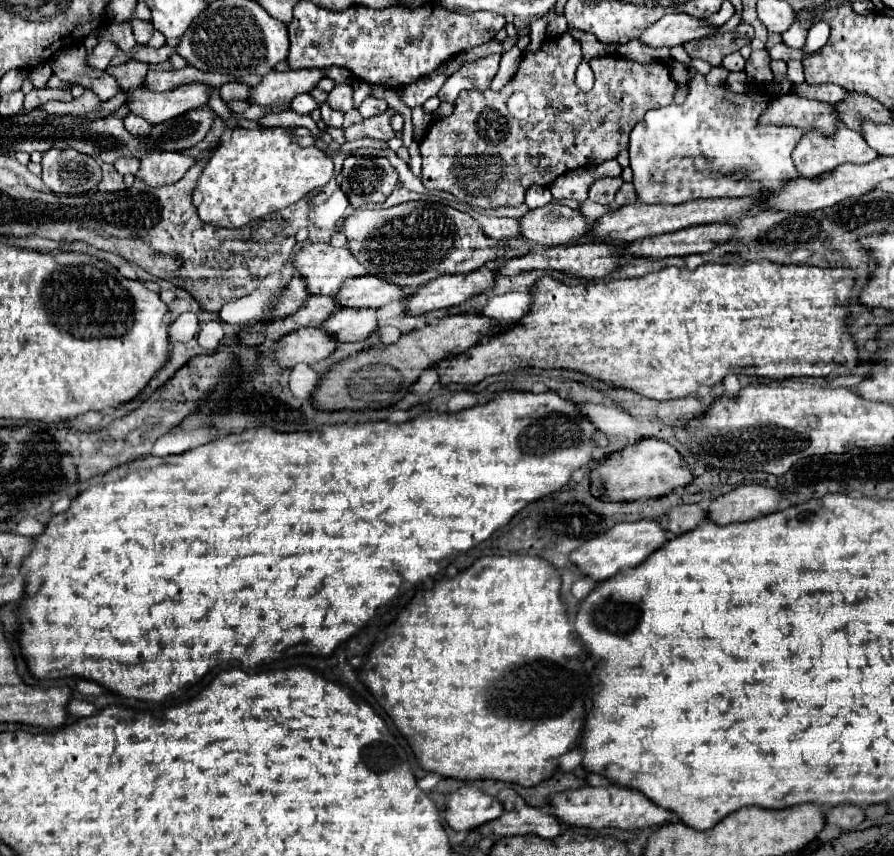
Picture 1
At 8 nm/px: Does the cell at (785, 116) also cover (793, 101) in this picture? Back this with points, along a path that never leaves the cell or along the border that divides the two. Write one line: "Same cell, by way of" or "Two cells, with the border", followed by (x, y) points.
Same cell, by way of (792, 116)

